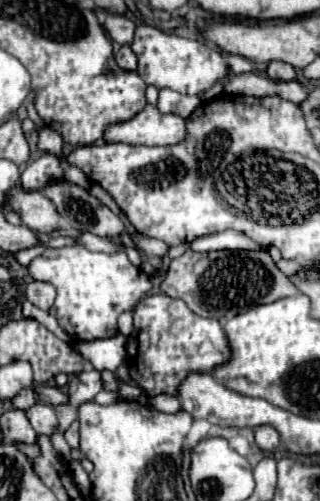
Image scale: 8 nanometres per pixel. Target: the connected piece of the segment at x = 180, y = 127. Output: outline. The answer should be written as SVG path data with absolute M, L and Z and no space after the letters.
M147 104L129 122L109 124L103 138L105 142L173 146L185 138L185 120L175 114L161 114L155 106Z

